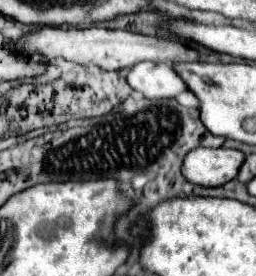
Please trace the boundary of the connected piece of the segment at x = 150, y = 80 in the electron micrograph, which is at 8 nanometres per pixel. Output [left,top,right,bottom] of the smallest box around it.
[128,61,186,99]

